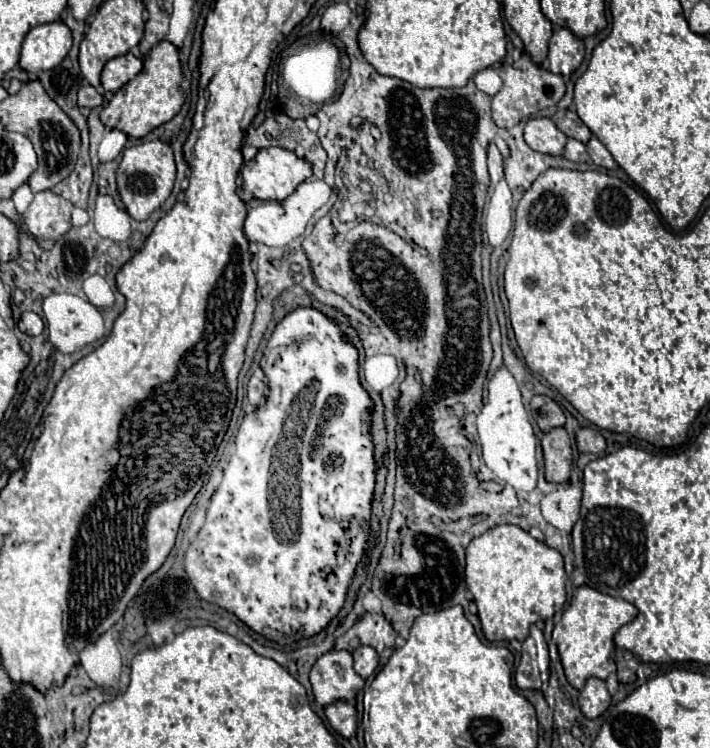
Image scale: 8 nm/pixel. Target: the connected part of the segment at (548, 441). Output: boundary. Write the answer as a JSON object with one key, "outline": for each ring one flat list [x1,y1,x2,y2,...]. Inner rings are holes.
{"outline":[[555,427,543,433,541,439,543,457,545,457,545,477,551,483,565,483,571,475,573,455,571,455,571,441,563,427]]}

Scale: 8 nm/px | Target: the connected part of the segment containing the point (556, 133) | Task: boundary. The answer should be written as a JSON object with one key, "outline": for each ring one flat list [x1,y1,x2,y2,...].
{"outline":[[529,119,525,123,525,143,537,153,561,155,567,145,567,135,551,119]]}

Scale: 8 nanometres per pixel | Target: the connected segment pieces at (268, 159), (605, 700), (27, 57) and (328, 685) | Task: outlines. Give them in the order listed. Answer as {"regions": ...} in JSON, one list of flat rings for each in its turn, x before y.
{"regions":[[[265,147,265,149,259,149,259,153,247,165,243,165,241,189,253,193,255,199,283,201,297,189,299,183,303,183,305,179,311,177,311,173,313,173,311,167,313,165,307,159,297,157,295,151,289,151,285,147]],[[589,677,585,689,580,691,579,695,579,708,583,711,583,715,587,715,587,719,597,719,607,711,609,705,611,705,611,695,605,687,605,681]],[[59,19,33,27,25,41,19,59,19,67,29,73,47,71,57,67,73,45,71,29]],[[337,649,325,653,315,661,309,679,315,701,323,707,333,701,355,703,355,697,365,683,353,669,351,653]]]}

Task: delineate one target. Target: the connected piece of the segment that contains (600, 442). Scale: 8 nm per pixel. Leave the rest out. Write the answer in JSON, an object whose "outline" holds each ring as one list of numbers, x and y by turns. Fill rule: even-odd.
{"outline":[[591,427,579,429,577,435,575,435,575,441,577,441,577,449,581,453,601,453,601,451,605,451,605,439,597,429,591,429]]}

